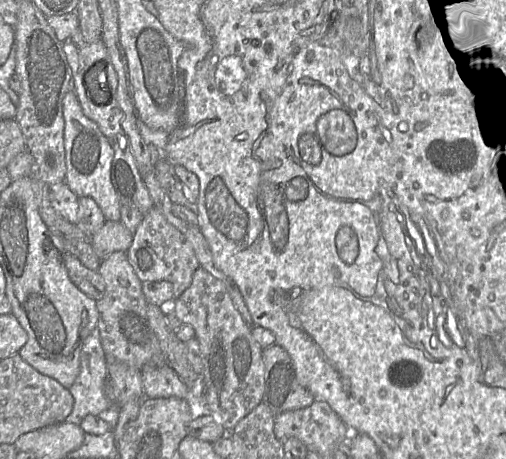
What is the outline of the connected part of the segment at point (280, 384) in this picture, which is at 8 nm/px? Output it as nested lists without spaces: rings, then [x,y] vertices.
[[[277,344],[264,348],[262,359],[265,365],[265,390],[262,402],[274,416],[305,408],[314,402],[314,396],[298,382],[291,358],[284,348]]]

